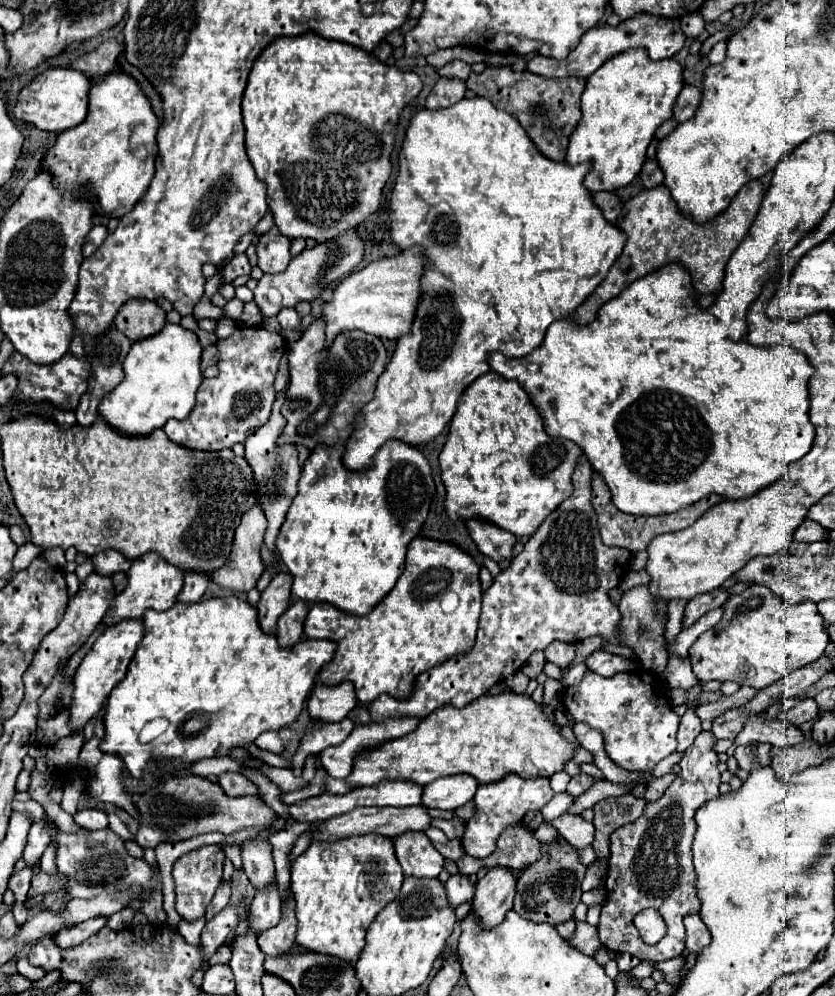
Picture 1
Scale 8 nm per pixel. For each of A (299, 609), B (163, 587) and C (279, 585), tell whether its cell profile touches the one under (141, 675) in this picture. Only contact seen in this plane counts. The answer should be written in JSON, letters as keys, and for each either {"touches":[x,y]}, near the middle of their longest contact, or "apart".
{"A":{"touches":[286,647]},"B":{"touches":[158,610]},"C":{"touches":[260,624]}}

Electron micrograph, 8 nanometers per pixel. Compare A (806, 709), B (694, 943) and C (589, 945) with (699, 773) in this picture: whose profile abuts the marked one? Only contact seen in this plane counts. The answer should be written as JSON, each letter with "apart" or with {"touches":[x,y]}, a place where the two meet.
{"A":"apart","B":{"touches":[685,927]},"C":{"touches":[597,935]}}

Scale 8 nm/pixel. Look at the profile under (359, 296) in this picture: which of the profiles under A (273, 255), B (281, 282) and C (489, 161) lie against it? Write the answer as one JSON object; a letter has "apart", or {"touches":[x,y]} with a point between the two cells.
{"A":"apart","B":{"touches":[350,274]},"C":{"touches":[418,286]}}

